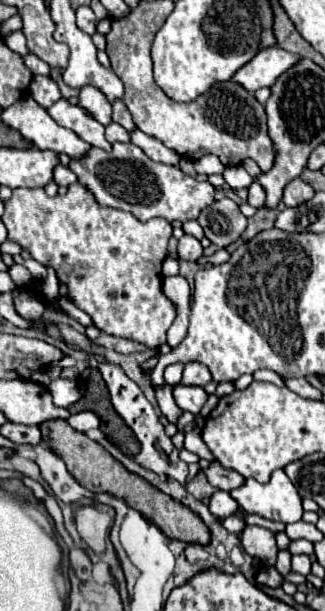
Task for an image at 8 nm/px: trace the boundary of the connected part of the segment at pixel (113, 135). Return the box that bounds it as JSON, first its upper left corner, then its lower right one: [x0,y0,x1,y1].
[106,122,130,142]

